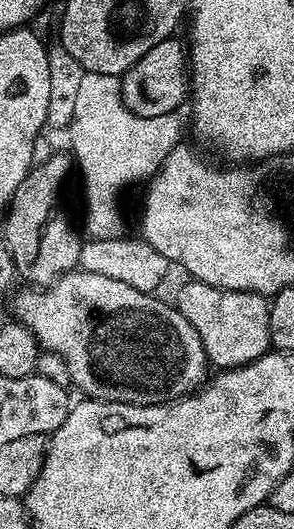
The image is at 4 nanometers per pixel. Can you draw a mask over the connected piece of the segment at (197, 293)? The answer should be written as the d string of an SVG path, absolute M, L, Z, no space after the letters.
M186 280L178 290L176 305L179 312L196 328L200 344L204 344L207 363L219 371L235 370L271 349L268 316L269 301L251 290L225 290L197 280Z

